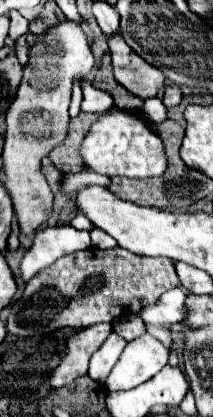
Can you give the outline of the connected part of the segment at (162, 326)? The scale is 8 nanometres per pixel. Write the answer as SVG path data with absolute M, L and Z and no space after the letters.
M175 287L163 293L155 303L147 305L141 311L141 319L147 325L147 333L159 339L167 349L171 349L171 329L169 327L175 323L183 323L191 313L185 301L187 301L185 291Z

